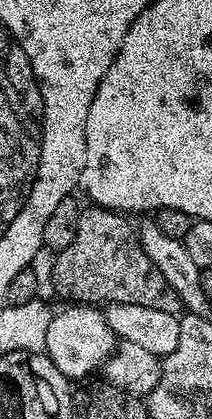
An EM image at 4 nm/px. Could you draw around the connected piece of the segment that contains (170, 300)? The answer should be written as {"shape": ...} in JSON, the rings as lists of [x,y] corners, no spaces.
{"shape":[[[81,207],[74,242],[55,253],[52,279],[55,295],[68,300],[64,302],[87,302],[92,306],[133,304],[179,313],[182,305],[178,294],[174,294],[170,282],[158,274],[158,266],[146,258],[137,229],[124,220],[127,219],[111,208]]]}

